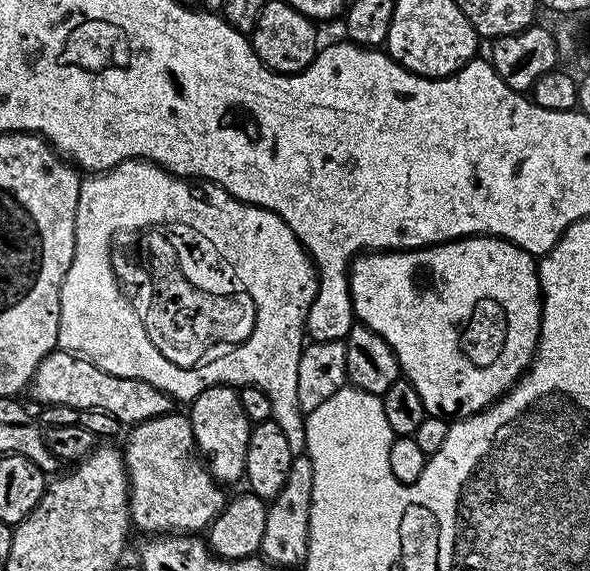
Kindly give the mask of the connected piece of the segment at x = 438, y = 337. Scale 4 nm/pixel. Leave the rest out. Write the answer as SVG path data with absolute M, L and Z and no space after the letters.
M472 236L456 238L454 242L440 242L438 246L422 246L420 250L385 250L382 252L364 252L351 263L349 271L351 279L351 309L354 317L362 325L373 328L399 361L402 377L417 388L421 396L421 404L425 404L425 412L432 418L458 420L479 414L492 402L502 398L516 382L522 378L535 359L535 350L539 347L539 329L543 315L543 289L539 286L539 267L536 259L525 252L515 242L506 242L503 238L490 236Z

